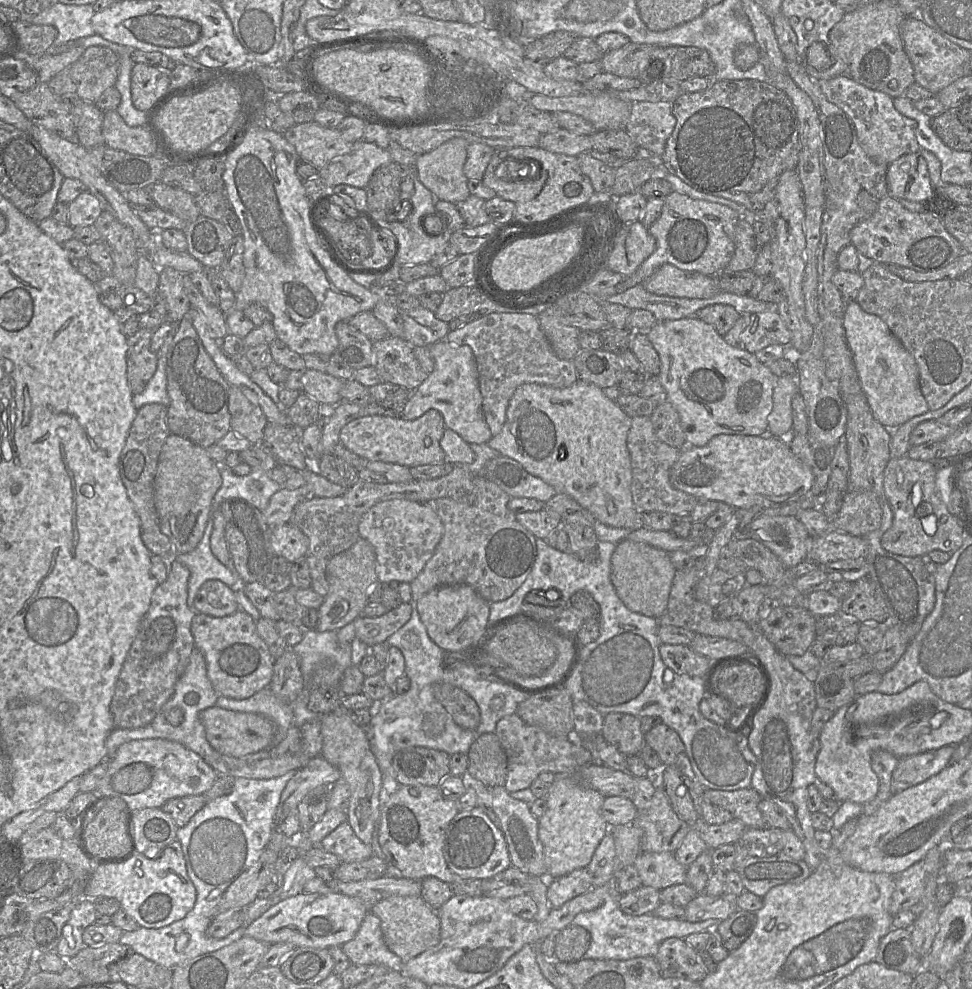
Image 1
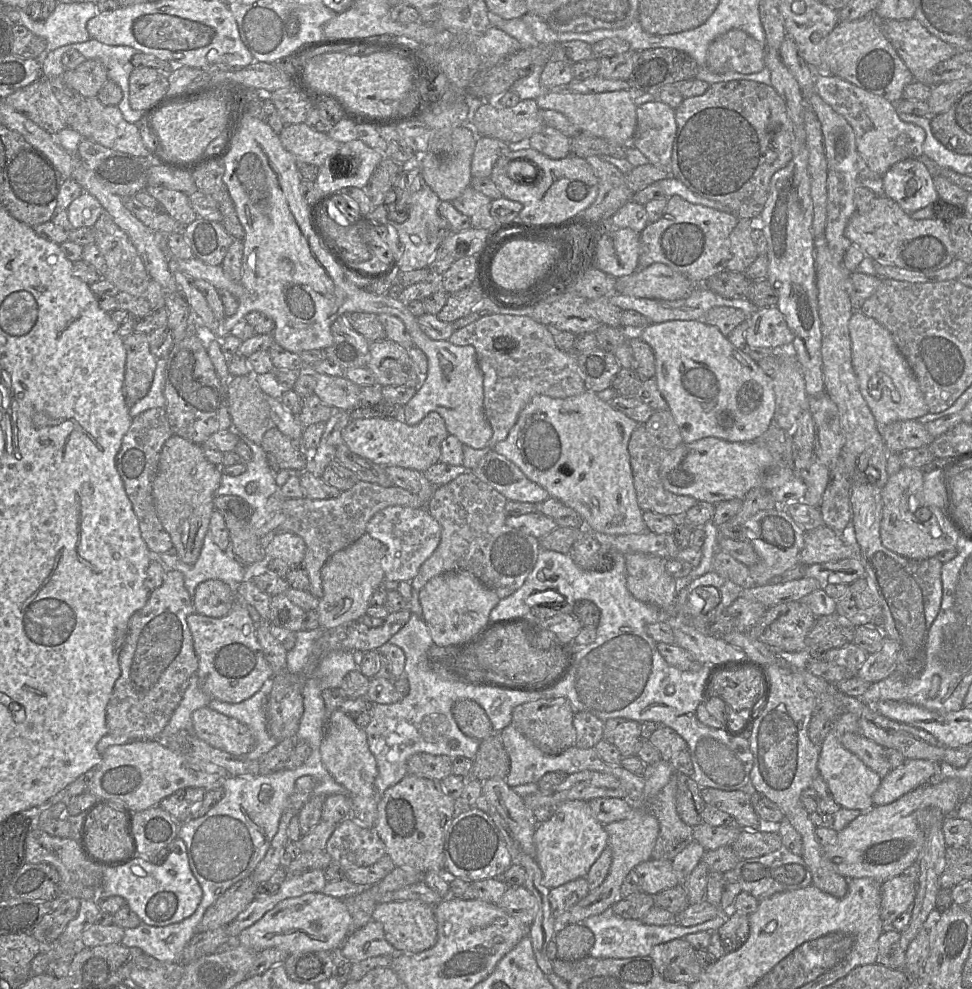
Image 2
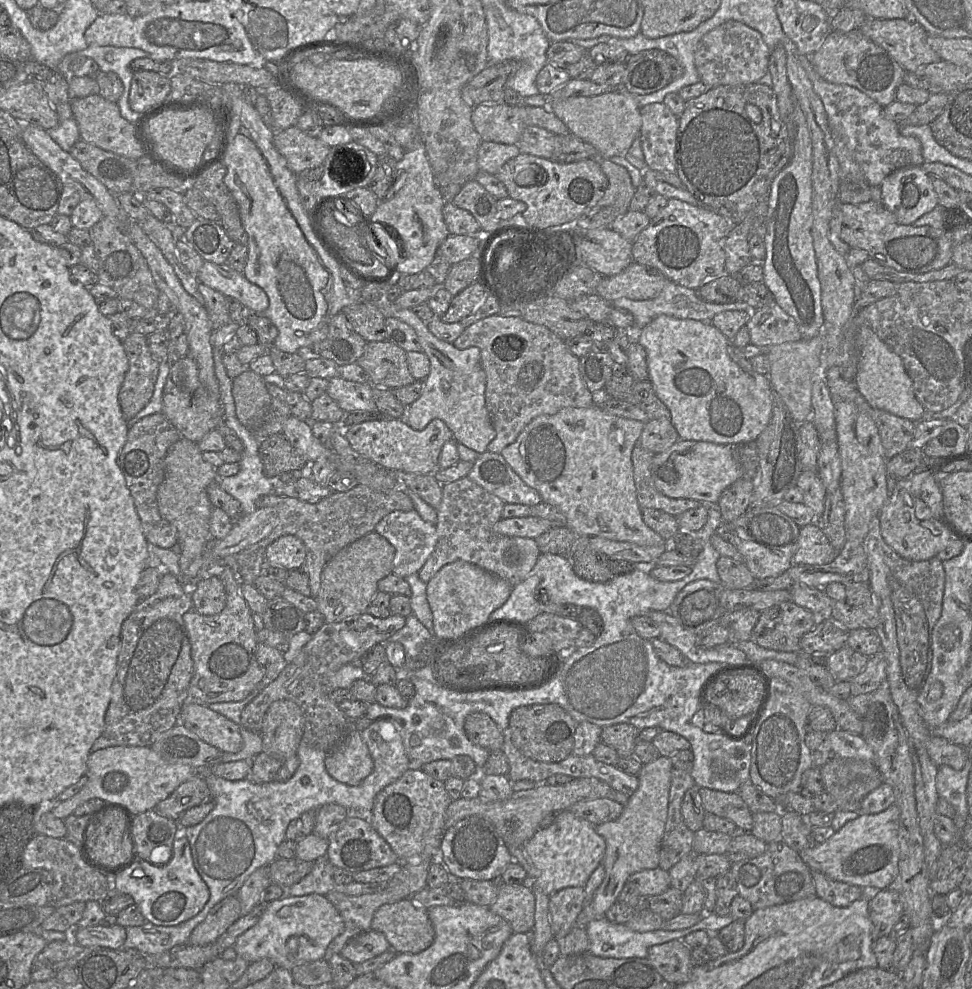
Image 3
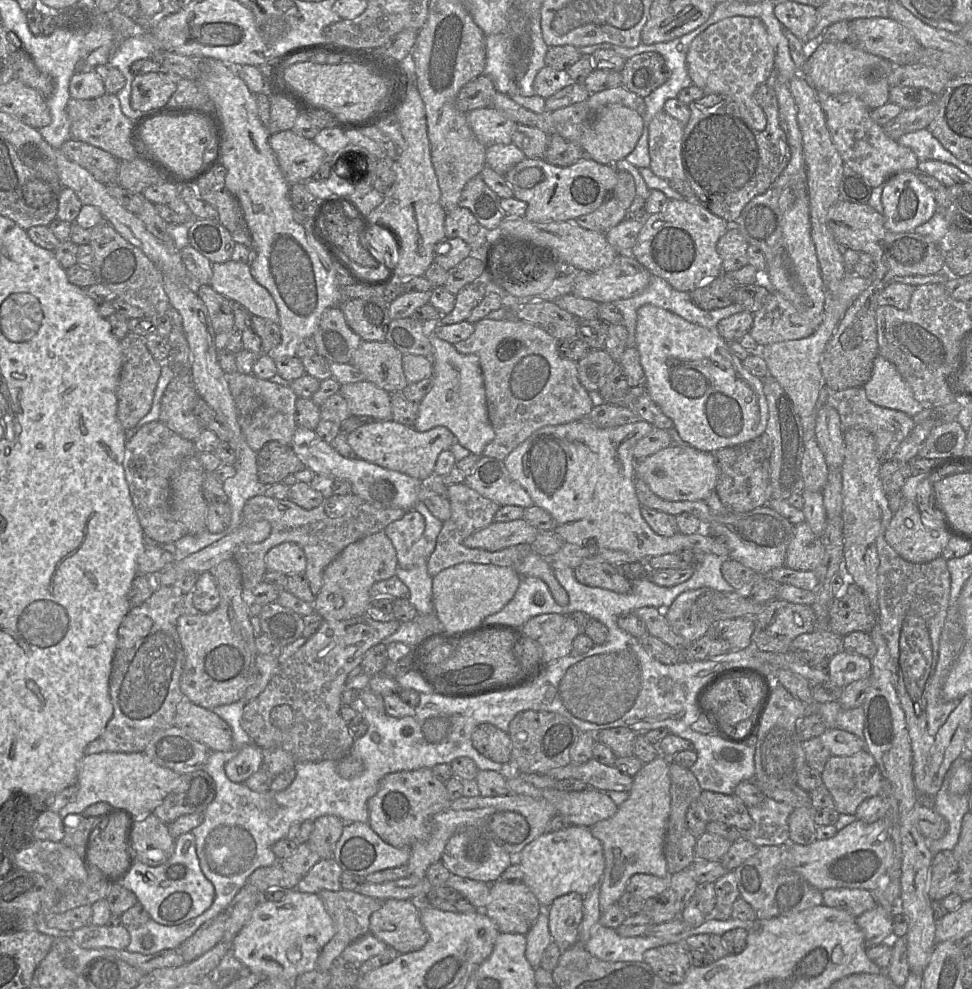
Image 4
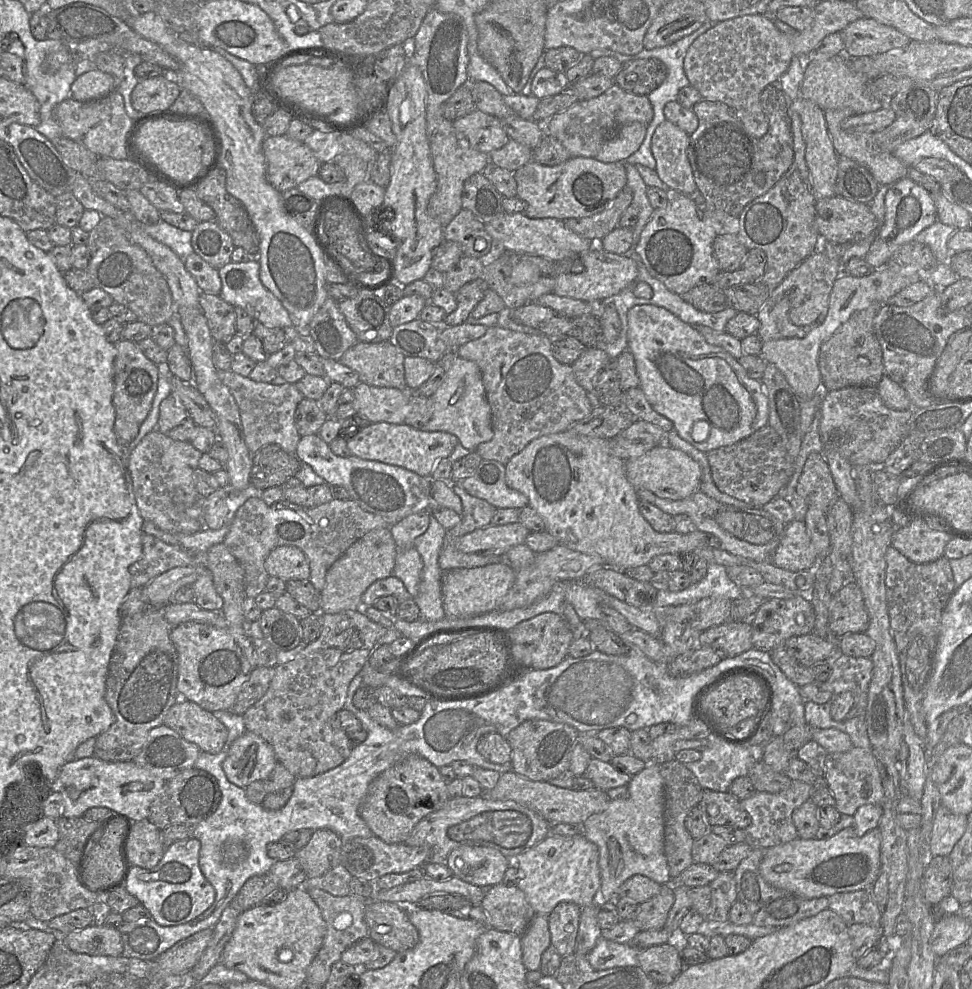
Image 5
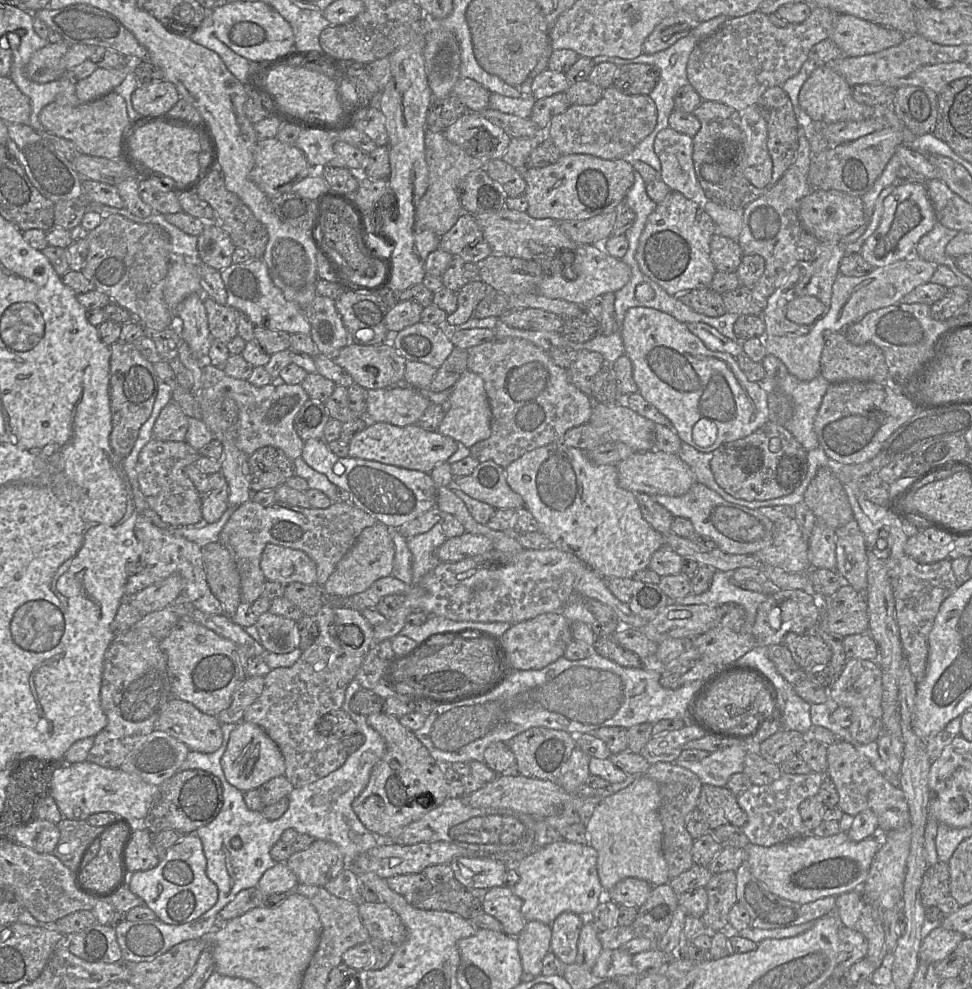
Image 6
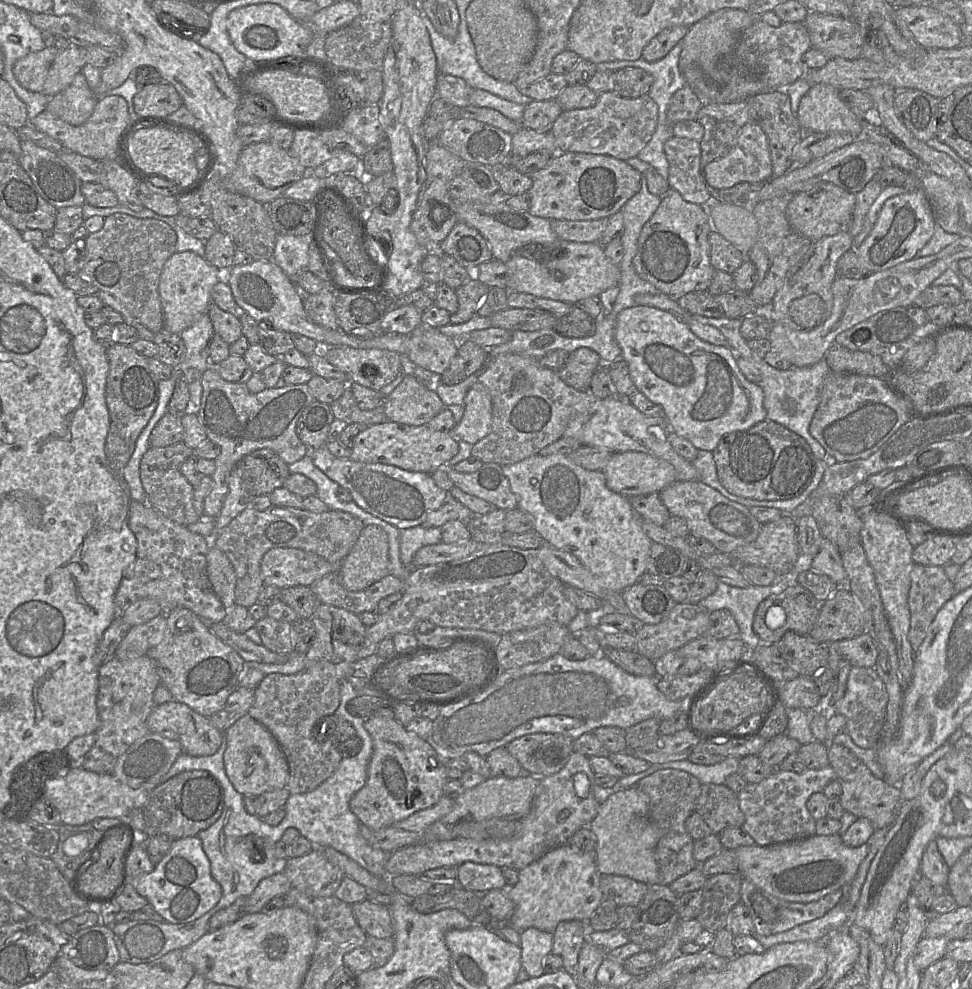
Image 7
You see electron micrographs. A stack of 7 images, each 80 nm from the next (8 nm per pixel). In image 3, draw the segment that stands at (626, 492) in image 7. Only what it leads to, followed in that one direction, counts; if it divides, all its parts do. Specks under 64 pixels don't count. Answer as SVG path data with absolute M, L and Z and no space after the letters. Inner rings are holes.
M678 440L653 457L650 470L655 488L669 498L693 499L701 504L716 505L723 491L741 475L735 447L704 441Z

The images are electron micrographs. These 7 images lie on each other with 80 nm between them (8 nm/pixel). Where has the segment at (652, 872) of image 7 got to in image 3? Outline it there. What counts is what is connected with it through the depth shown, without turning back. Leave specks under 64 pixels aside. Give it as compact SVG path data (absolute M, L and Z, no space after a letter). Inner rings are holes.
M659 756L644 764L639 771L638 788L629 797L622 814L615 820L595 826L596 832L606 843L603 865L605 877L594 893L589 905L585 904L580 915L580 924L603 917L618 901L618 897L629 877L639 871L659 867L659 852L668 814L669 790L672 762L670 757Z

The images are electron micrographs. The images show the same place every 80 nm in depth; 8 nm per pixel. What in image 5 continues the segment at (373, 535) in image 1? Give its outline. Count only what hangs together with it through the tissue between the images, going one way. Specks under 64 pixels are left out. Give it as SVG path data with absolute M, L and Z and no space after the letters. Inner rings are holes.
M424 509L390 525L390 532L397 545L397 550L407 550L414 547L413 542L415 538L427 530L429 523L430 511Z

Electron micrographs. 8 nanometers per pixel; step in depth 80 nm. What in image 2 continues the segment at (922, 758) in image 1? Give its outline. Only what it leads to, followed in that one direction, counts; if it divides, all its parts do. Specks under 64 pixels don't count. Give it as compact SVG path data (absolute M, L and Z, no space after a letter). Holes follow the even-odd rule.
M907 759L891 769L882 777L881 784L872 796L873 806L881 806L894 802L913 789L937 778L940 763L926 759Z

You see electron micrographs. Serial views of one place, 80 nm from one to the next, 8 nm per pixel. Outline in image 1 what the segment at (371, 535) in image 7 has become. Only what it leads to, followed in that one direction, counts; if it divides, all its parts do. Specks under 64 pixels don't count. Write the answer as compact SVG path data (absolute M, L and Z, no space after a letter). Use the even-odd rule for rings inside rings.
M359 538L349 549L333 556L326 567L329 590L318 608L319 620L316 630L320 632L338 630L360 617L368 604L371 588L378 582L377 560L373 545Z

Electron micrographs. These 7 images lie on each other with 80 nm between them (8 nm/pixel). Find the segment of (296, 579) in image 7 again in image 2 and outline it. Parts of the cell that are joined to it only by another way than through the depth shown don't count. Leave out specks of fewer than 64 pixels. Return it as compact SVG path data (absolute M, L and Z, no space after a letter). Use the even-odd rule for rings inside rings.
M290 532L276 533L265 549L267 559L278 559L290 567L302 565L306 553L304 540Z

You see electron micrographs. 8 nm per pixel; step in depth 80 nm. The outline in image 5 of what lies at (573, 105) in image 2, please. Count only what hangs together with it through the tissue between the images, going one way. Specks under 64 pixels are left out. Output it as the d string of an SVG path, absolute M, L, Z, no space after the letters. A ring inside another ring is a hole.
M632 122L620 126L602 145L595 159L604 162L625 162L643 142L646 126Z

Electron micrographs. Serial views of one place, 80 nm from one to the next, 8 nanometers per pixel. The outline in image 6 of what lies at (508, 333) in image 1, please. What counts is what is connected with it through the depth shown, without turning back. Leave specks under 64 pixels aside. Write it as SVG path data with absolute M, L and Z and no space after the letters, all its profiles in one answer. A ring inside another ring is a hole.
M506 338L506 339L495 339L491 342L485 342L477 346L467 349L468 352L468 369L478 374L484 381L485 390L489 399L489 404L492 412L491 419L491 435L488 439L480 441L473 445L471 449L471 455L475 457L479 462L493 461L498 465L506 468L513 461L521 457L528 451L535 448L545 446L560 440L563 435L571 428L588 423L592 414L592 400L590 396L584 394L574 384L572 384L567 375L567 369L561 368L553 363L548 352L544 351L540 347L533 343L521 339L521 338Z

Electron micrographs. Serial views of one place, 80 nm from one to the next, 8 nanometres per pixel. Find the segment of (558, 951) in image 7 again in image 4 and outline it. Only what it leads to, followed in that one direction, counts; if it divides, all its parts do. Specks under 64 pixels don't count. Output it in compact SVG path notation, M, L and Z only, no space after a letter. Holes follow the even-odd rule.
M571 892L556 898L551 906L544 909L549 920L549 930L554 941L563 951L579 942L579 927L583 918L584 897L576 892Z

